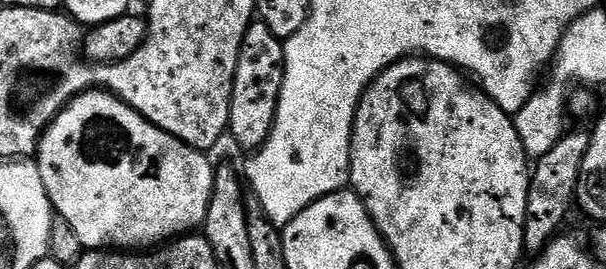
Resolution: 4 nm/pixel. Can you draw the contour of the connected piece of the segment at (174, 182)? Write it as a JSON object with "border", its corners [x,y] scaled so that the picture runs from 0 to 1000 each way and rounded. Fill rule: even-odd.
{"border":[[[173,331],[137,338],[124,368],[116,372],[109,401],[76,468],[74,494],[63,524],[59,565],[63,639],[83,736],[83,766],[89,773],[94,810],[112,822],[112,836],[119,836],[125,881],[132,881],[135,914],[142,926],[248,926],[332,848],[340,825],[340,781],[350,732],[356,632],[355,610],[347,610],[340,587],[335,565],[322,561],[318,546],[271,494],[262,472],[246,457],[231,420],[218,409],[203,368],[193,368]]]}

